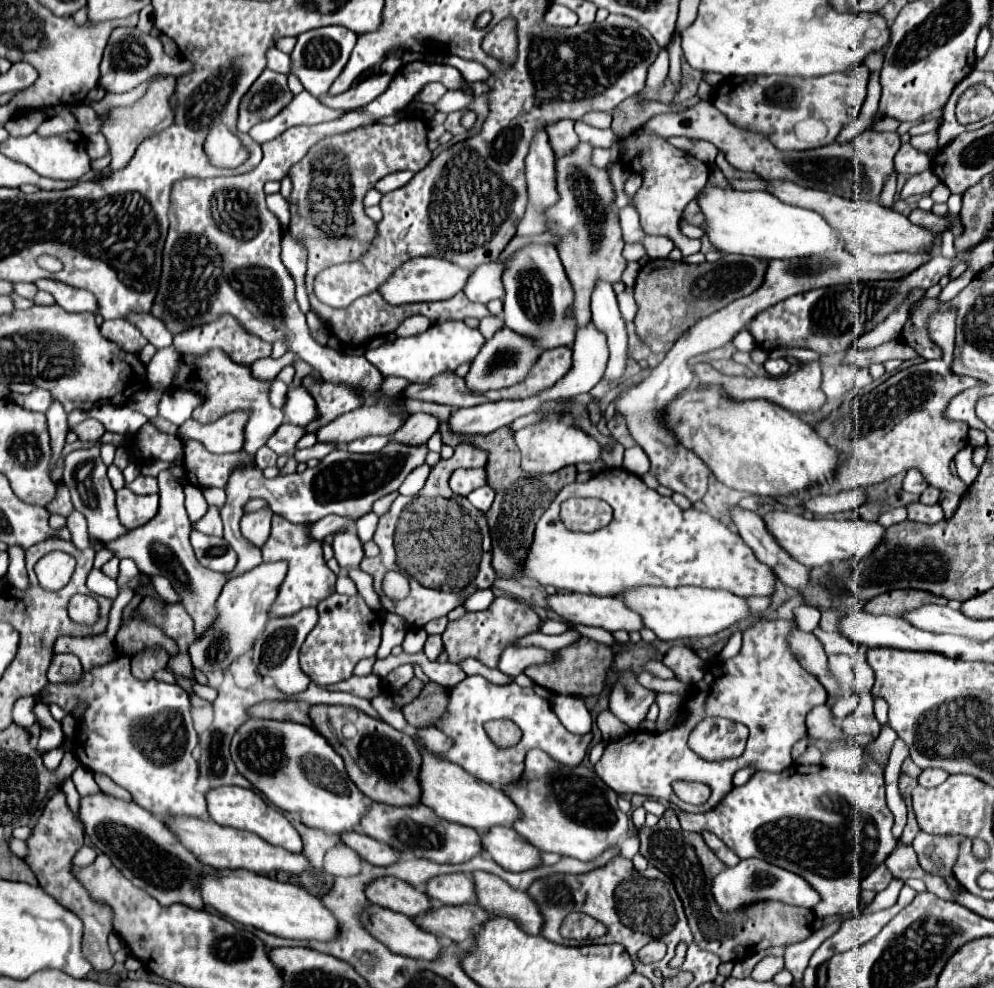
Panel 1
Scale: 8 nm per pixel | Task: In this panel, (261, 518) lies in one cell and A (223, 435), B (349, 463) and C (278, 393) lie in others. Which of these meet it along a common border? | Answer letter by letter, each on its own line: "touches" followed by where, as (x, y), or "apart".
A: apart
B: touches (244, 536)
C: apart

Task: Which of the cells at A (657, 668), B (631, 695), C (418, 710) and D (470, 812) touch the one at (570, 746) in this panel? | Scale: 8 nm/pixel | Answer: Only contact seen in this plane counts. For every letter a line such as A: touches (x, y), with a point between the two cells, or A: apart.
A: apart
B: apart
C: touches (443, 709)
D: touches (467, 771)

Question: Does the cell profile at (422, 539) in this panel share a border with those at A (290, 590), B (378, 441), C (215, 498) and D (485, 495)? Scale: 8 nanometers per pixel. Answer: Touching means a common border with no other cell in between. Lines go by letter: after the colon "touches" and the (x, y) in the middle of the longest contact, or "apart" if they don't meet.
A: apart
B: apart
C: apart
D: touches (473, 505)

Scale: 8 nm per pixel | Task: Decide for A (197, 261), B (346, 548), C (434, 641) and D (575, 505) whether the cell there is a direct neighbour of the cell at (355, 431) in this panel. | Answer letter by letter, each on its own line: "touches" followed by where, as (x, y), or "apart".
A: touches (369, 407)
B: apart
C: apart
D: apart

